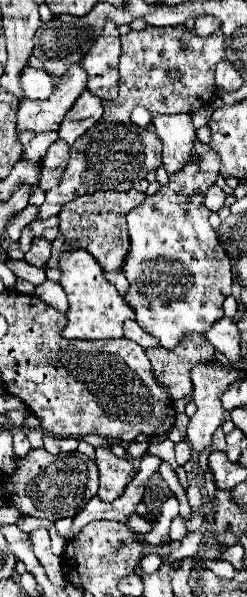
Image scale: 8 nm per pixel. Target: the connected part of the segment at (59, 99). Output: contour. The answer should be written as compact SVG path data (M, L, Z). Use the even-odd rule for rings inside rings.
M71 64L59 78L59 84L45 100L23 98L17 112L17 132L51 132L59 130L65 114L71 110L77 96L87 88L87 72L79 64Z

